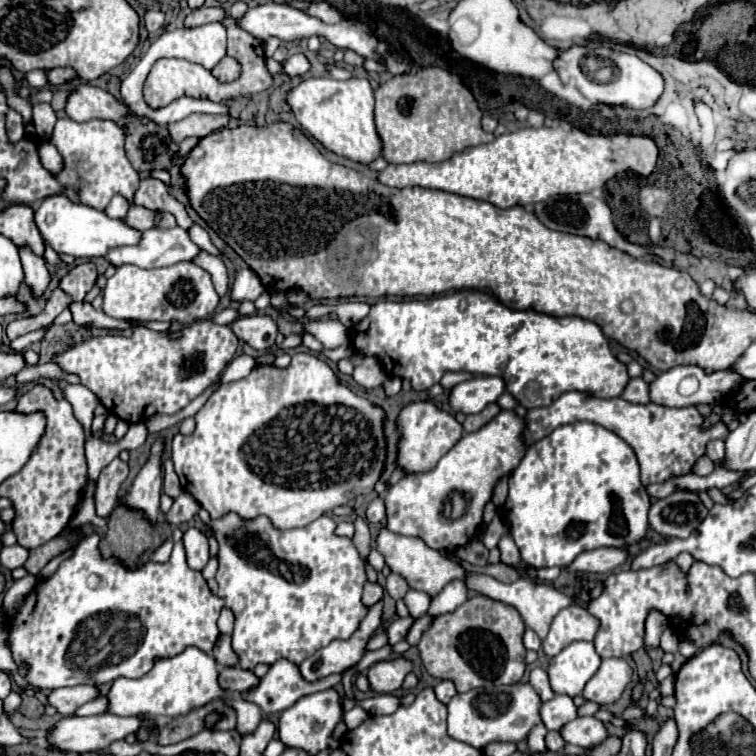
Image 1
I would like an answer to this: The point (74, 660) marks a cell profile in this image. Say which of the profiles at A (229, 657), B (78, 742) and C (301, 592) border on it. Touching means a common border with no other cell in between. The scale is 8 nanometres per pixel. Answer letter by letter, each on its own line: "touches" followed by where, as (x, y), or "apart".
A: touches (214, 644)
B: apart
C: touches (221, 598)

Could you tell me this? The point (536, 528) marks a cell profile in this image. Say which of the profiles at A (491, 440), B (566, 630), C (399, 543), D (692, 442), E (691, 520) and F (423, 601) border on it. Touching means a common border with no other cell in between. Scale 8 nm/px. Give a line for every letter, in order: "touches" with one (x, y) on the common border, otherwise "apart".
A: touches (519, 462)
B: apart
C: apart
D: touches (605, 428)
E: touches (647, 513)
F: apart

